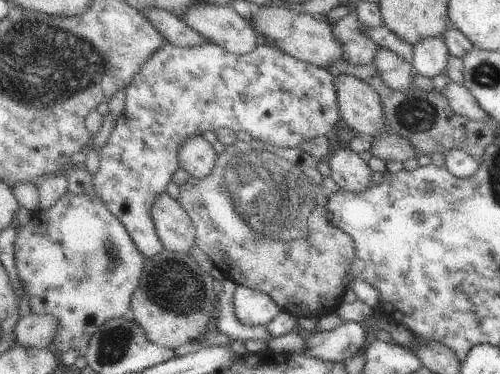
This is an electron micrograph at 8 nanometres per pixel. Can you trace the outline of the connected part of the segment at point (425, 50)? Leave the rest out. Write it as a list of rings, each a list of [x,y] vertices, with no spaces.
[[[443,38],[421,40],[413,46],[413,70],[426,78],[434,78],[445,72],[449,57]]]

